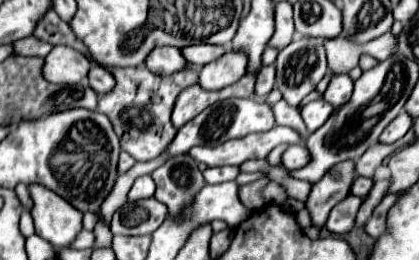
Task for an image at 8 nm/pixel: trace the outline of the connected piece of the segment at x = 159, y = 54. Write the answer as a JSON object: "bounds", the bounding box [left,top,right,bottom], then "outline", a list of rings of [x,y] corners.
{"bounds":[144,47,188,75],"outline":[[[156,47],[148,53],[144,63],[156,75],[170,75],[174,71],[180,71],[184,65],[188,65],[186,59],[182,59],[182,55],[178,55],[176,47]]]}

